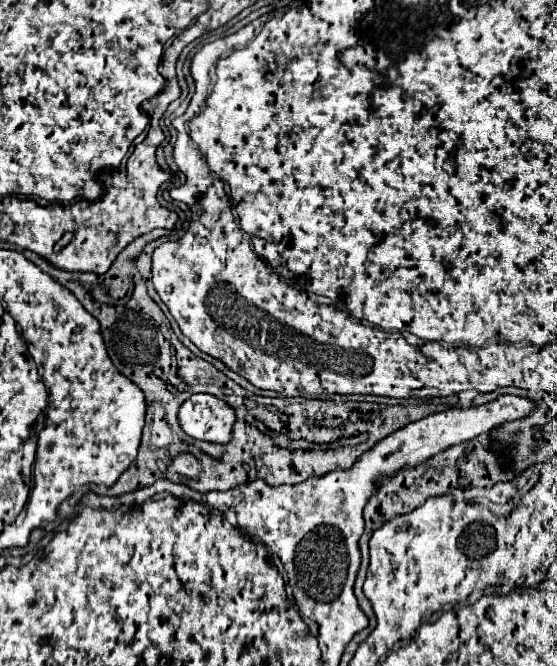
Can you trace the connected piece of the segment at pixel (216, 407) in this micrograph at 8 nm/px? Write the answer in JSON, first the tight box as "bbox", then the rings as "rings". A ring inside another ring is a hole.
{"bbox":[177,393,235,443],"rings":[[[197,393],[183,401],[177,413],[181,429],[199,441],[227,443],[235,423],[235,411],[221,399]]]}

